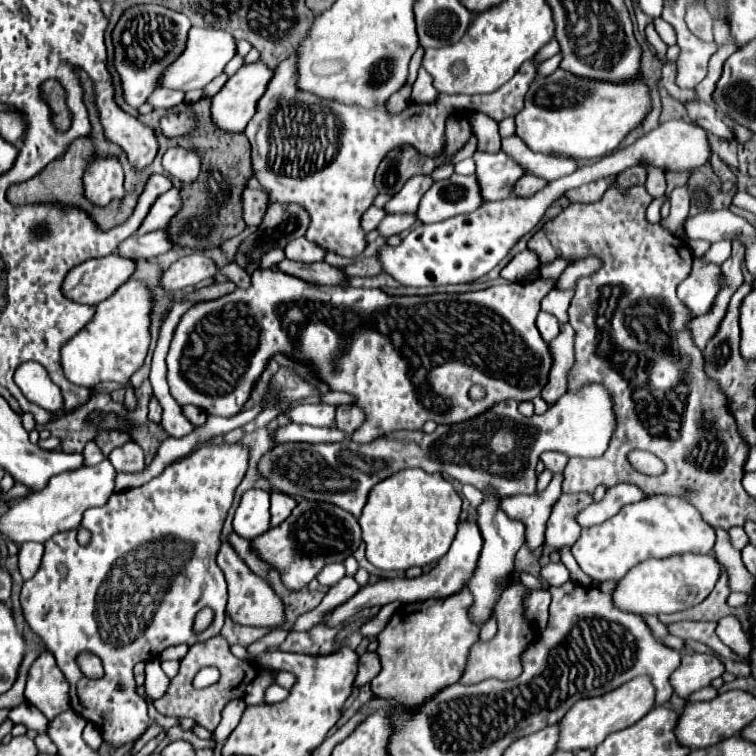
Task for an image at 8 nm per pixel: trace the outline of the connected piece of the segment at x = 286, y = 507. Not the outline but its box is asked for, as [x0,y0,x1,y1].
[271,492,295,528]

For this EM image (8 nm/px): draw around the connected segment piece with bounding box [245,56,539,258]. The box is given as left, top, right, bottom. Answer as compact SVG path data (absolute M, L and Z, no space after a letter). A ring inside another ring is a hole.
M289 56L275 68L275 76L261 96L255 116L245 128L253 148L251 158L255 178L267 190L271 202L295 202L311 214L311 226L305 234L311 242L317 242L329 252L355 258L367 246L361 216L377 196L373 176L381 158L401 144L411 144L421 154L439 154L445 144L446 121L452 115L485 112L493 120L501 122L507 116L519 114L523 98L537 76L537 66L539 64L533 58L527 60L509 82L491 94L437 94L433 104L409 104L401 114L389 114L385 106L347 106L299 90L295 72L297 58ZM331 112L335 116L333 122L329 122ZM331 126L337 126L337 138L331 138ZM331 140L335 140L337 146L333 162Z

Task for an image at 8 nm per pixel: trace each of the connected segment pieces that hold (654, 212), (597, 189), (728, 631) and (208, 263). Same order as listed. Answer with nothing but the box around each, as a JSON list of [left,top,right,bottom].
[[646,195,667,223],[567,178,609,202],[717,614,751,660],[161,252,217,290]]

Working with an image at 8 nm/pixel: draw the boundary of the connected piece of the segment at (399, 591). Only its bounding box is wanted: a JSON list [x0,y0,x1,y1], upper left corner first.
[323,520,481,628]

